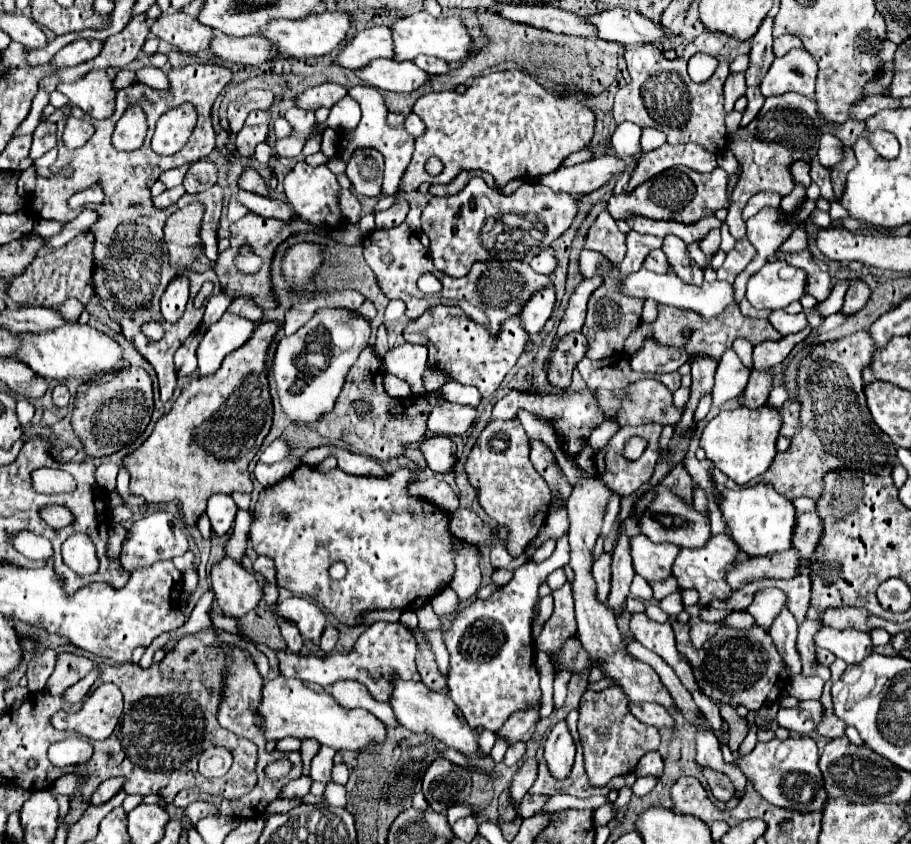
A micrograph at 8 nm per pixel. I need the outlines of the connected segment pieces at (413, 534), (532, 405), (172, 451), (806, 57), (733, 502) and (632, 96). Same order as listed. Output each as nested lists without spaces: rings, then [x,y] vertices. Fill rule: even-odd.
[[[302,464],[300,468],[290,472],[284,480],[280,480],[274,486],[268,486],[268,488],[264,488],[260,492],[260,498],[258,498],[256,508],[254,508],[256,510],[256,520],[250,526],[252,548],[256,550],[256,554],[270,556],[274,560],[274,564],[276,564],[276,580],[278,580],[280,588],[286,588],[286,590],[290,590],[296,596],[308,596],[308,598],[316,600],[316,604],[320,604],[324,610],[328,610],[332,616],[336,616],[336,620],[340,624],[358,626],[358,624],[362,624],[362,616],[368,610],[386,610],[386,608],[418,610],[420,606],[424,606],[438,592],[438,588],[442,584],[450,584],[452,582],[452,576],[454,576],[454,564],[452,564],[452,558],[454,558],[454,536],[448,530],[448,514],[444,510],[436,508],[434,504],[430,504],[424,498],[408,496],[406,490],[408,490],[408,482],[412,480],[412,476],[414,476],[414,472],[408,470],[408,468],[400,468],[394,474],[390,474],[388,478],[370,478],[370,476],[352,476],[352,474],[346,474],[346,472],[338,470],[338,468],[334,468],[330,472],[322,472],[316,466]],[[334,562],[342,562],[348,568],[346,576],[342,580],[338,580],[338,582],[332,580],[330,574],[328,574],[328,568]]]
[[[586,388],[580,392],[572,392],[572,390],[560,390],[560,392],[550,392],[550,394],[538,394],[538,392],[520,392],[520,390],[512,390],[510,394],[506,394],[502,400],[496,402],[494,410],[492,410],[492,418],[496,420],[512,420],[516,418],[518,410],[528,410],[530,414],[550,420],[554,424],[556,430],[556,438],[560,440],[560,448],[576,458],[586,446],[588,446],[588,436],[594,428],[598,428],[604,420],[608,420],[608,414],[600,408],[596,392]]]
[[[262,322],[256,326],[256,332],[252,334],[252,340],[248,340],[248,344],[244,344],[244,348],[238,348],[236,352],[228,354],[224,358],[224,364],[220,366],[220,370],[216,374],[210,374],[210,376],[200,376],[200,378],[190,378],[184,388],[182,388],[182,394],[178,396],[178,400],[174,402],[172,410],[168,414],[164,414],[158,422],[156,422],[156,428],[154,432],[150,434],[150,438],[138,448],[134,450],[132,454],[128,454],[122,464],[126,464],[128,472],[130,472],[130,492],[134,496],[142,496],[148,504],[162,504],[162,502],[174,502],[178,500],[180,502],[180,510],[182,510],[182,516],[184,516],[184,522],[190,524],[190,526],[196,526],[196,520],[206,512],[206,502],[212,494],[232,494],[232,492],[252,492],[252,480],[250,480],[250,472],[248,472],[248,464],[252,462],[252,458],[258,454],[264,438],[268,436],[270,432],[270,426],[272,426],[272,398],[270,398],[270,392],[268,392],[268,374],[264,372],[266,370],[266,356],[268,356],[268,348],[270,348],[270,342],[274,340],[276,332],[280,330],[280,322]]]
[[[792,48],[782,58],[774,58],[768,74],[762,80],[762,94],[776,96],[798,92],[812,98],[816,76],[816,60],[812,60],[812,56],[804,48]]]
[[[760,482],[754,488],[742,488],[742,490],[728,490],[716,484],[714,496],[724,516],[724,522],[730,528],[732,540],[748,556],[766,556],[770,552],[792,548],[790,540],[792,540],[792,528],[796,522],[792,502],[786,500],[782,494],[778,494],[770,484]]]
[[[704,32],[700,34],[694,42],[690,42],[686,46],[686,54],[684,56],[676,56],[674,60],[664,58],[664,54],[652,46],[628,46],[626,48],[626,64],[628,64],[628,72],[632,82],[624,88],[618,90],[616,100],[614,100],[614,120],[616,124],[622,122],[634,122],[640,128],[658,128],[668,136],[670,144],[686,144],[686,142],[694,142],[698,146],[702,146],[704,150],[708,150],[710,154],[718,154],[726,148],[726,128],[724,128],[724,96],[722,96],[722,86],[724,80],[728,78],[728,64],[730,60],[742,52],[742,48],[736,48],[734,52],[730,52],[730,56],[724,54],[724,46],[726,42],[740,42],[740,40],[732,40],[730,36],[724,36],[720,32]],[[704,52],[710,54],[714,58],[718,58],[718,68],[716,72],[704,82],[704,84],[696,84],[690,80],[690,76],[686,74],[686,64],[690,60],[690,56]],[[684,84],[688,90],[688,98],[690,98],[690,116],[686,120],[686,108],[684,108]]]

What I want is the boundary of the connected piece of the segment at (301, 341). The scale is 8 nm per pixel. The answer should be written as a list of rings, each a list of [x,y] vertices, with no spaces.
[[[320,310],[296,334],[280,340],[272,372],[278,384],[282,410],[292,422],[312,424],[324,412],[330,412],[334,408],[336,396],[344,386],[348,368],[358,360],[360,352],[366,348],[368,336],[370,336],[368,320],[356,318],[354,312]]]

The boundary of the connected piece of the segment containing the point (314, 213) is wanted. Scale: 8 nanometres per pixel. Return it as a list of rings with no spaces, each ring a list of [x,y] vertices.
[[[298,162],[294,166],[294,170],[284,178],[284,190],[286,190],[288,202],[292,204],[294,212],[302,220],[308,220],[316,226],[324,226],[324,224],[330,224],[330,222],[340,222],[340,216],[338,216],[340,186],[336,182],[336,176],[328,170],[328,166],[312,168],[306,162]]]

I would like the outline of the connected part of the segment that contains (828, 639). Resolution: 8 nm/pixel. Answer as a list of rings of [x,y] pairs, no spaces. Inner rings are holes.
[[[820,628],[816,632],[816,646],[830,650],[836,658],[842,658],[846,664],[860,664],[872,648],[870,636],[858,630],[836,630],[836,628]]]

